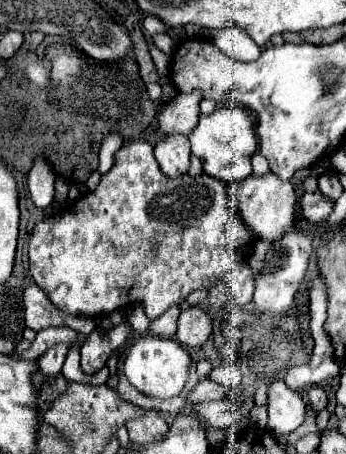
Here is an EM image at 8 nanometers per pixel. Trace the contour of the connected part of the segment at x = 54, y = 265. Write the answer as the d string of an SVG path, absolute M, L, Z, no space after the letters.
M129 142L117 150L111 170L101 176L93 192L79 198L65 214L35 224L29 238L29 274L63 314L97 316L141 304L155 320L197 288L215 286L231 264L245 260L253 240L253 232L233 212L227 182L207 174L169 178L159 170L151 144Z

